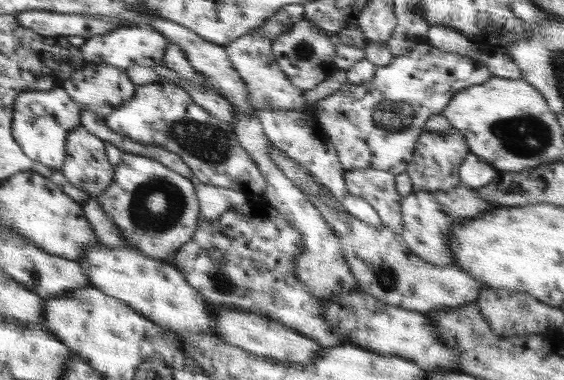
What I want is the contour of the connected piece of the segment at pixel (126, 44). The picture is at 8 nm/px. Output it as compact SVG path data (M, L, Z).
M133 24L111 30L101 36L91 36L85 40L79 51L88 63L108 64L120 69L131 66L151 67L164 64L163 54L165 54L165 48L169 42L170 40L167 40L162 32L157 32L149 25Z

